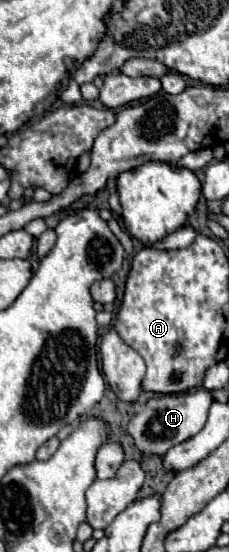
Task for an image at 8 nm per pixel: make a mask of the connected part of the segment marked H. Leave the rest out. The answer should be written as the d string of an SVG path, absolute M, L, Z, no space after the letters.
M203 387L191 389L187 393L179 393L179 395L153 397L141 405L137 415L129 421L127 433L133 437L133 443L141 451L143 457L153 457L153 455L159 457L167 453L169 447L183 443L185 439L191 439L203 429L211 403L213 403L213 397Z

